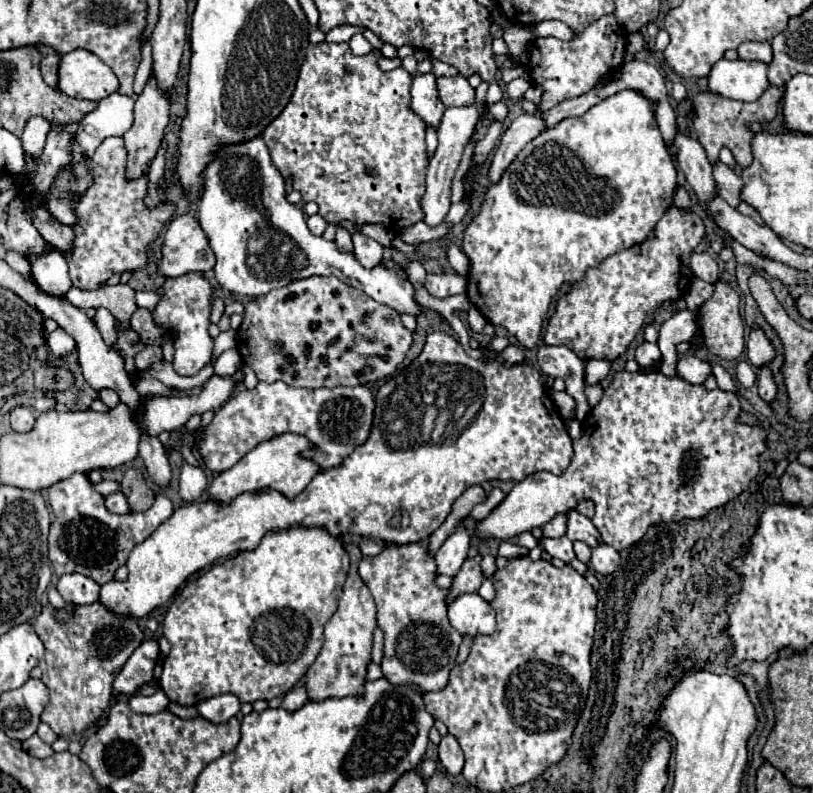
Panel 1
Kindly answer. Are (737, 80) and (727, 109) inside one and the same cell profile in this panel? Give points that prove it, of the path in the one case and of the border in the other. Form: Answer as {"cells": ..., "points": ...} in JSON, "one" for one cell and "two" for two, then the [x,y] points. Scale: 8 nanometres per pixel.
{"cells":"two","points":[[709,91],[731,100],[755,102],[764,94],[765,90],[770,88],[770,85]]}

